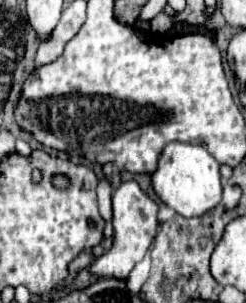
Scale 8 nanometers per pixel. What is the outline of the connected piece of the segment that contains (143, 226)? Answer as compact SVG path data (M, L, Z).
M125 181L113 191L113 245L107 253L89 263L89 271L105 279L125 279L133 265L141 261L153 243L157 231L157 203L141 191L135 181Z

